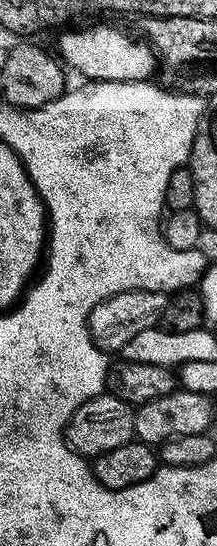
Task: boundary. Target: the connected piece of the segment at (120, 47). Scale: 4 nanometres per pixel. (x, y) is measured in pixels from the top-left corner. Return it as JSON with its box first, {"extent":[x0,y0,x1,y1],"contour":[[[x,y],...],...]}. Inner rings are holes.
{"extent":[58,21,157,83],"contour":[[[99,21],[96,27],[83,27],[80,31],[64,30],[59,39],[58,56],[68,68],[80,71],[87,81],[101,83],[141,83],[152,78],[157,71],[157,56],[150,42],[134,43],[119,27]]]}

